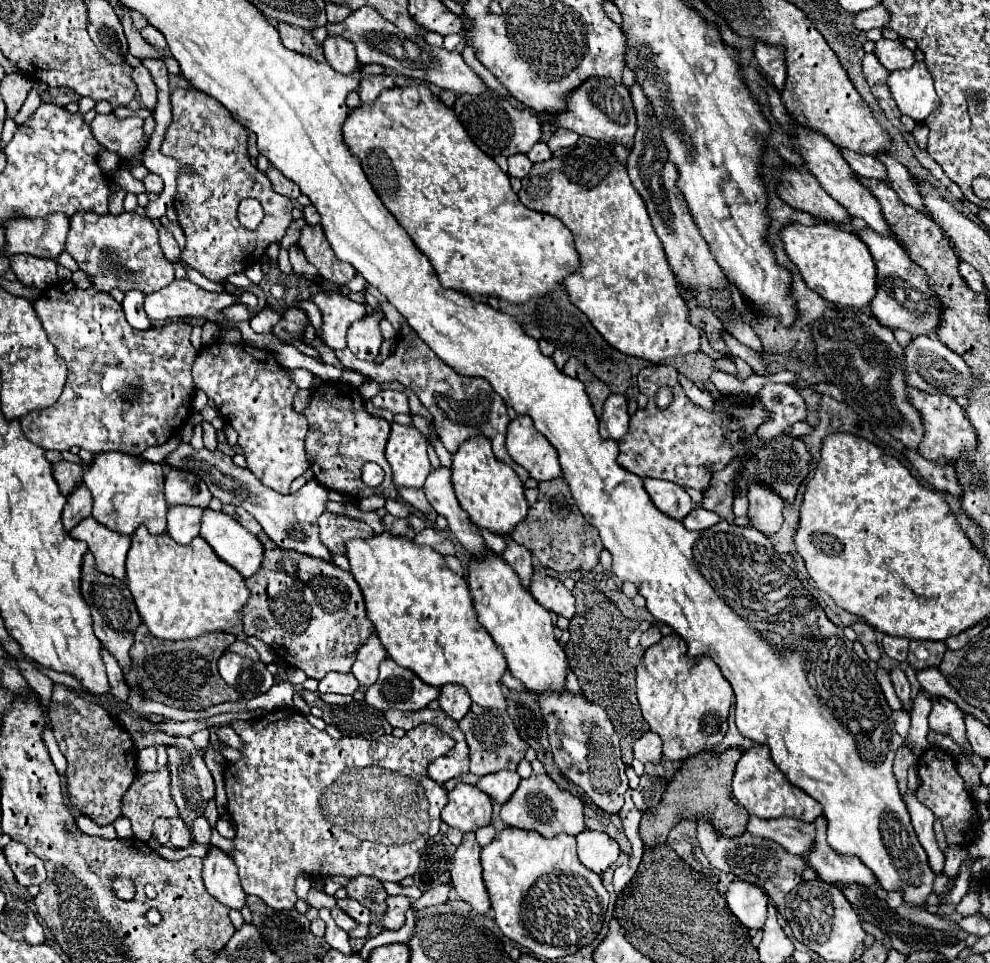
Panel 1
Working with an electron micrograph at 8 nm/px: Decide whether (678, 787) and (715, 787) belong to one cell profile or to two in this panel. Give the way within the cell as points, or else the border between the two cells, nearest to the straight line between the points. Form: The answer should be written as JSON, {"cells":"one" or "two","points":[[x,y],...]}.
{"cells":"one","points":[[696,784]]}

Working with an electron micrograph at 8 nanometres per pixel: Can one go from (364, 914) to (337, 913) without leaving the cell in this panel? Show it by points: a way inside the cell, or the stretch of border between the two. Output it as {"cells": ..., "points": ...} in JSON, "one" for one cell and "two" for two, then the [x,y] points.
{"cells":"two","points":[[336,906],[340,907],[340,909],[342,909],[344,913],[347,913],[350,917],[352,917],[354,921],[357,921],[359,924]]}

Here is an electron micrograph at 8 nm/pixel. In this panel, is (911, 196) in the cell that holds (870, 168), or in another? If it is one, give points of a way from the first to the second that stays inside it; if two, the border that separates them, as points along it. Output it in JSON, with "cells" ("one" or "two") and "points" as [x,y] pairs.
{"cells":"two","points":[[877,157],[882,163],[884,163],[886,169],[888,170],[889,184]]}

